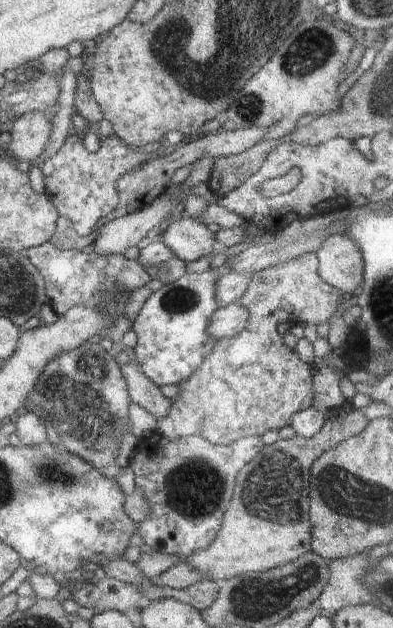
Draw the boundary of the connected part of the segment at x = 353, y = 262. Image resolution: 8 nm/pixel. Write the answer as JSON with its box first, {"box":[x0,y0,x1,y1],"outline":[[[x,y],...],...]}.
{"box":[319,234,364,285],"outline":[[[331,234],[319,245],[319,277],[329,285],[362,285],[364,267],[361,249],[345,235]]]}

